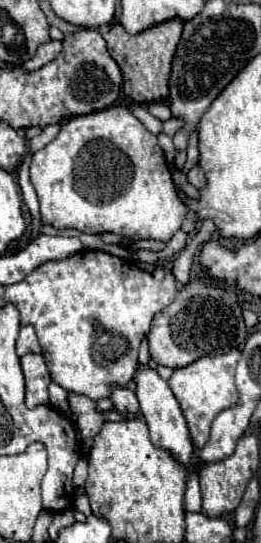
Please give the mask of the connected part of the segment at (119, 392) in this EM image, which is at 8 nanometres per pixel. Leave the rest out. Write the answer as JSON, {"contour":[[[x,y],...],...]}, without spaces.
{"contour":[[[110,384],[110,396],[108,396],[114,404],[114,408],[124,414],[124,416],[134,416],[138,414],[138,400],[136,400],[136,394],[124,386],[116,386],[116,384]]]}

